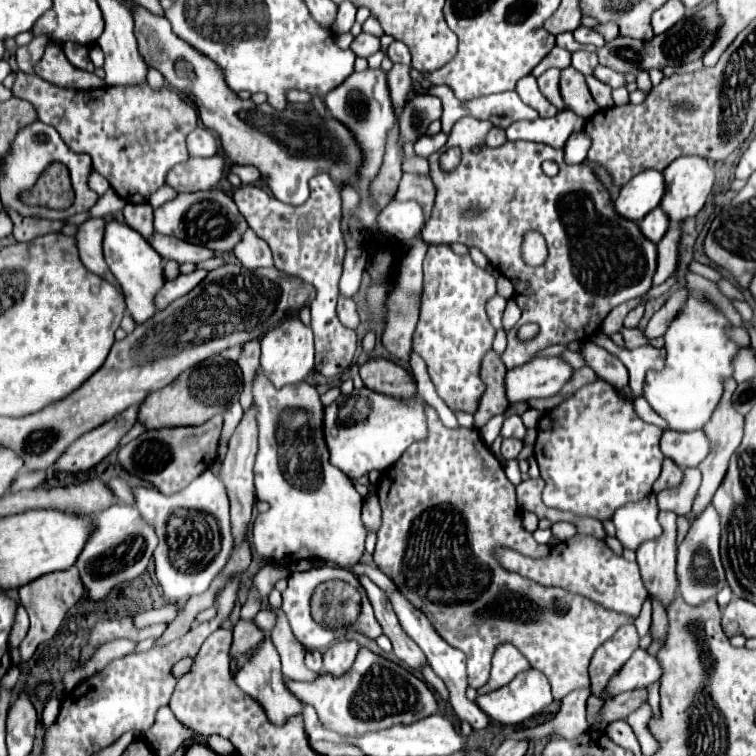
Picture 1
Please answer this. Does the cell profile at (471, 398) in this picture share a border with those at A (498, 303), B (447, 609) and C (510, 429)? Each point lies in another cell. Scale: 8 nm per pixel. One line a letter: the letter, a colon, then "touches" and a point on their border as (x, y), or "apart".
A: touches (486, 312)
B: touches (481, 380)
C: apart

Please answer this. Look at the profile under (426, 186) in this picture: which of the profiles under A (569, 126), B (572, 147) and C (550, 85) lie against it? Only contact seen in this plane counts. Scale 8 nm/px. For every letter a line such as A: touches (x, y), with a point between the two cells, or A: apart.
A: apart
B: apart
C: apart

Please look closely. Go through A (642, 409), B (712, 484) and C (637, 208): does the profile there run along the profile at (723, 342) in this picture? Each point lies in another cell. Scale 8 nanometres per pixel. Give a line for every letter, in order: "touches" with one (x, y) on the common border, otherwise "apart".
A: touches (656, 410)
B: touches (718, 402)
C: apart

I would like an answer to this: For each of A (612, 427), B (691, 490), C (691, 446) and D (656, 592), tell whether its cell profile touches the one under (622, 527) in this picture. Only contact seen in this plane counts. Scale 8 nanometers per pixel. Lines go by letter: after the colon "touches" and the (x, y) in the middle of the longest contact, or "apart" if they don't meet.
A: touches (631, 503)
B: touches (655, 502)
C: apart
D: touches (654, 538)

